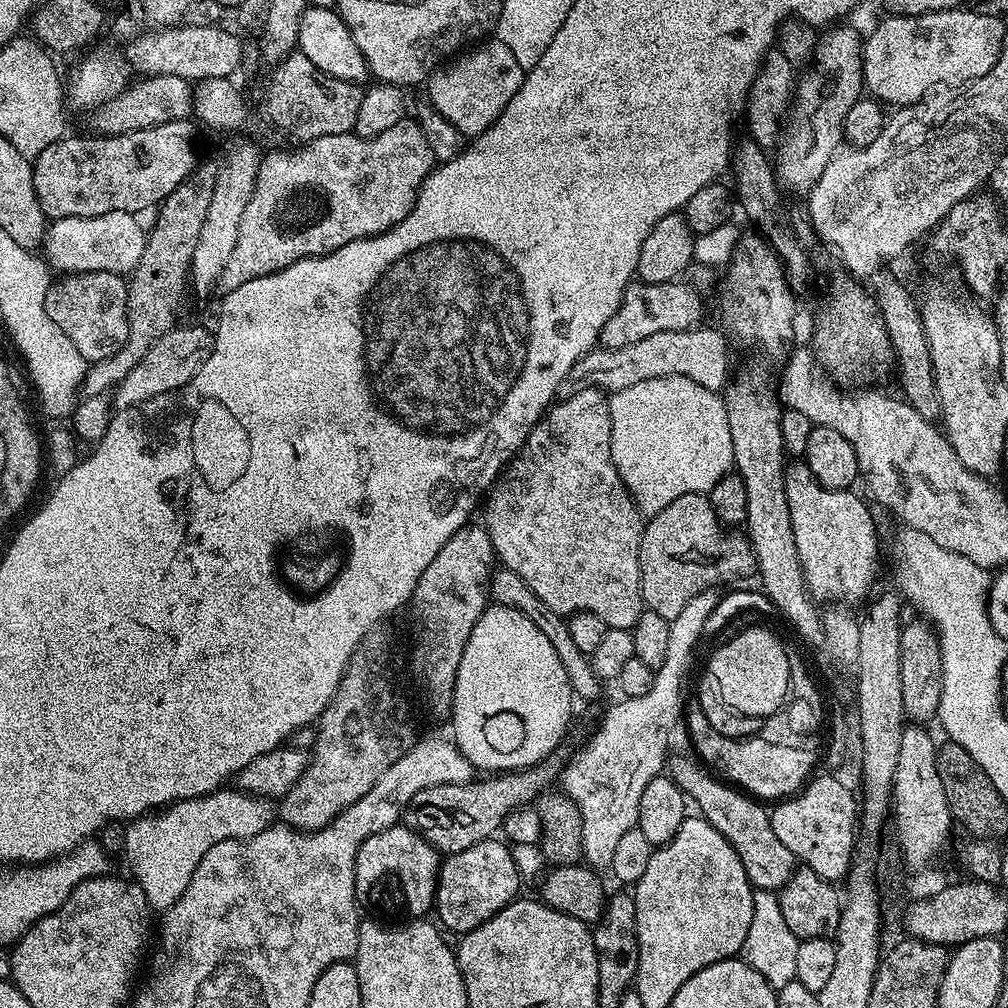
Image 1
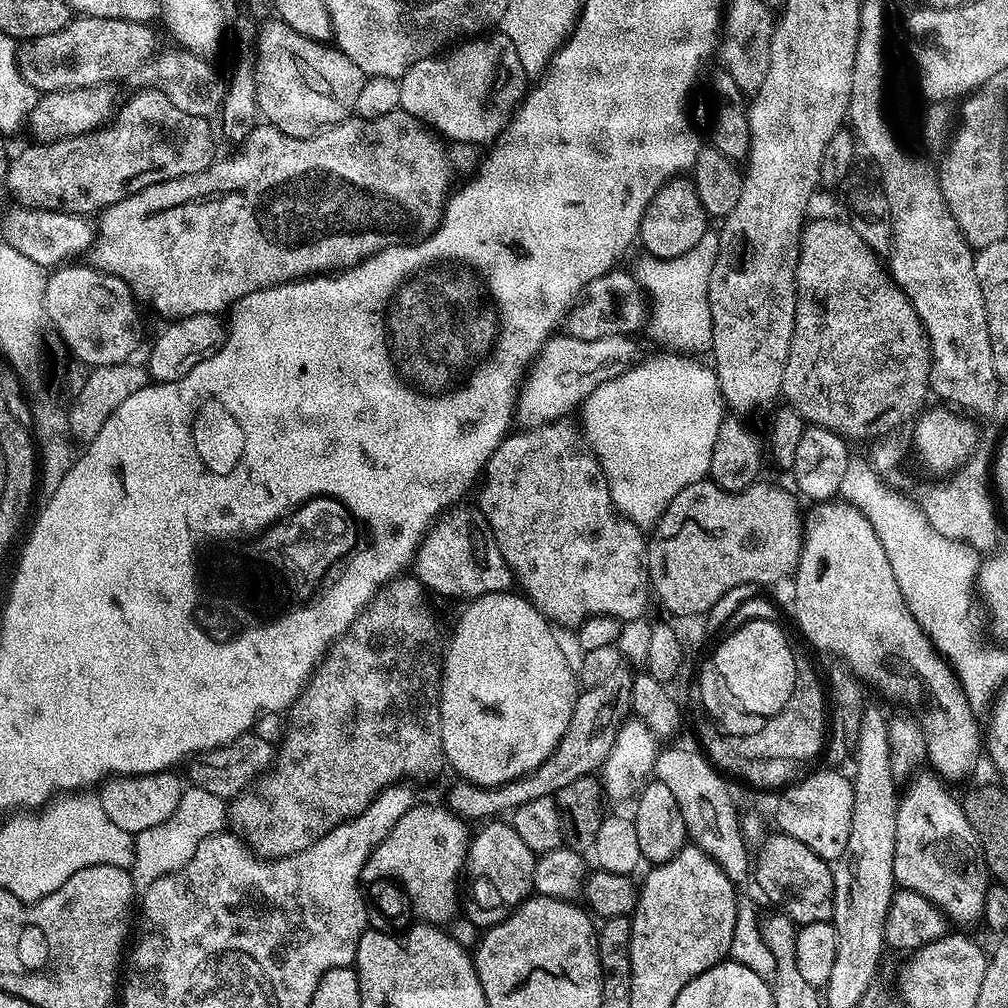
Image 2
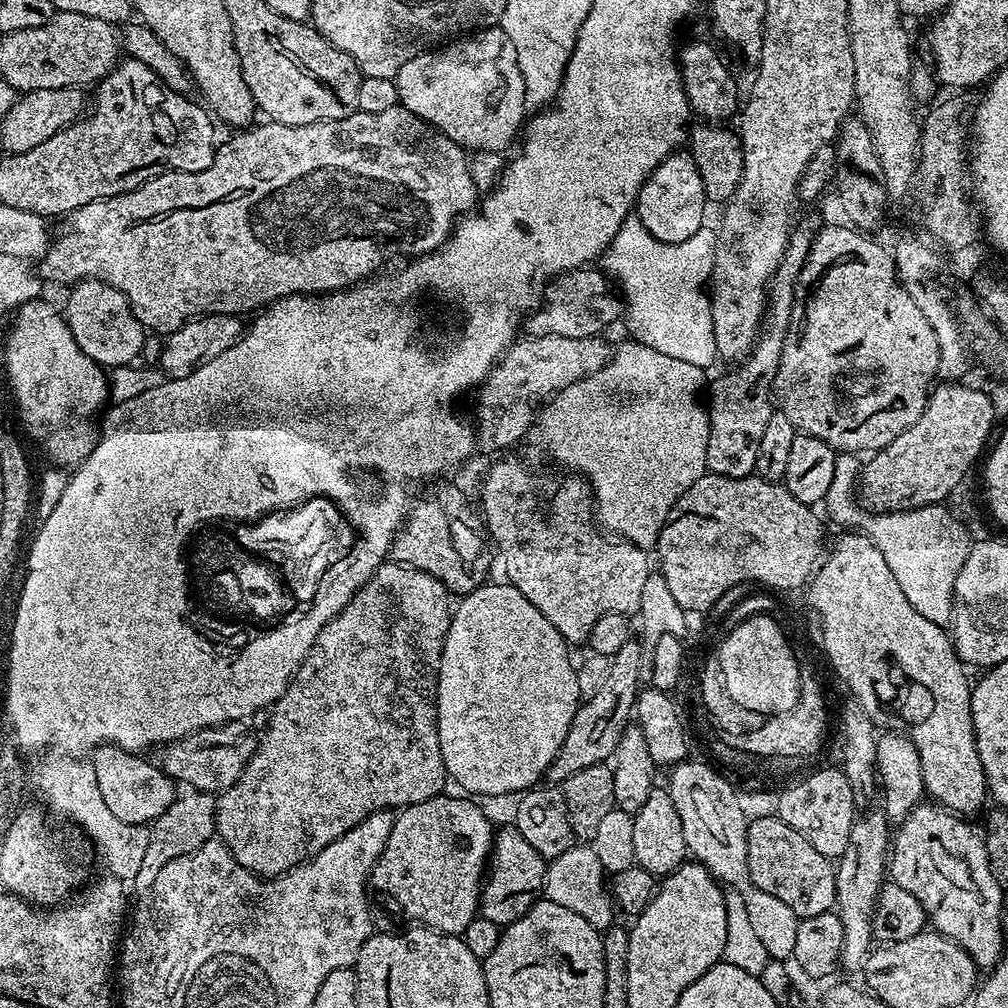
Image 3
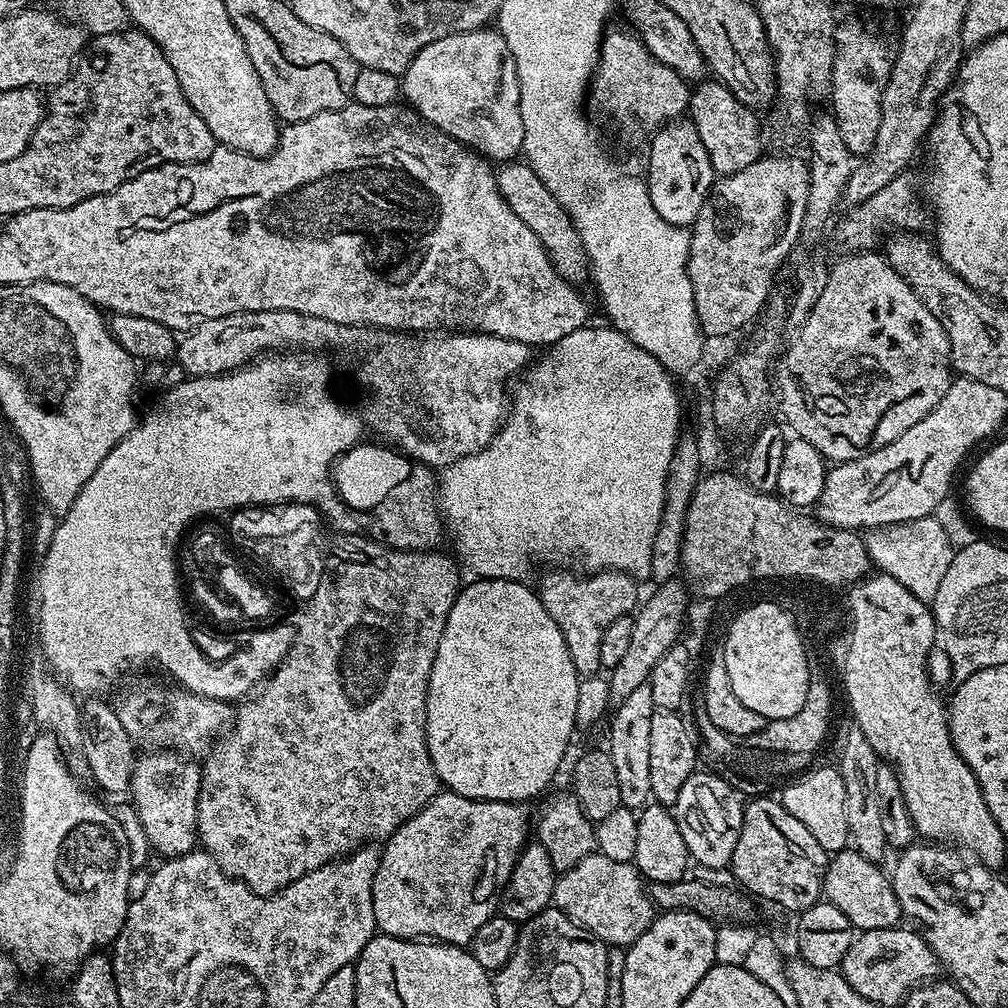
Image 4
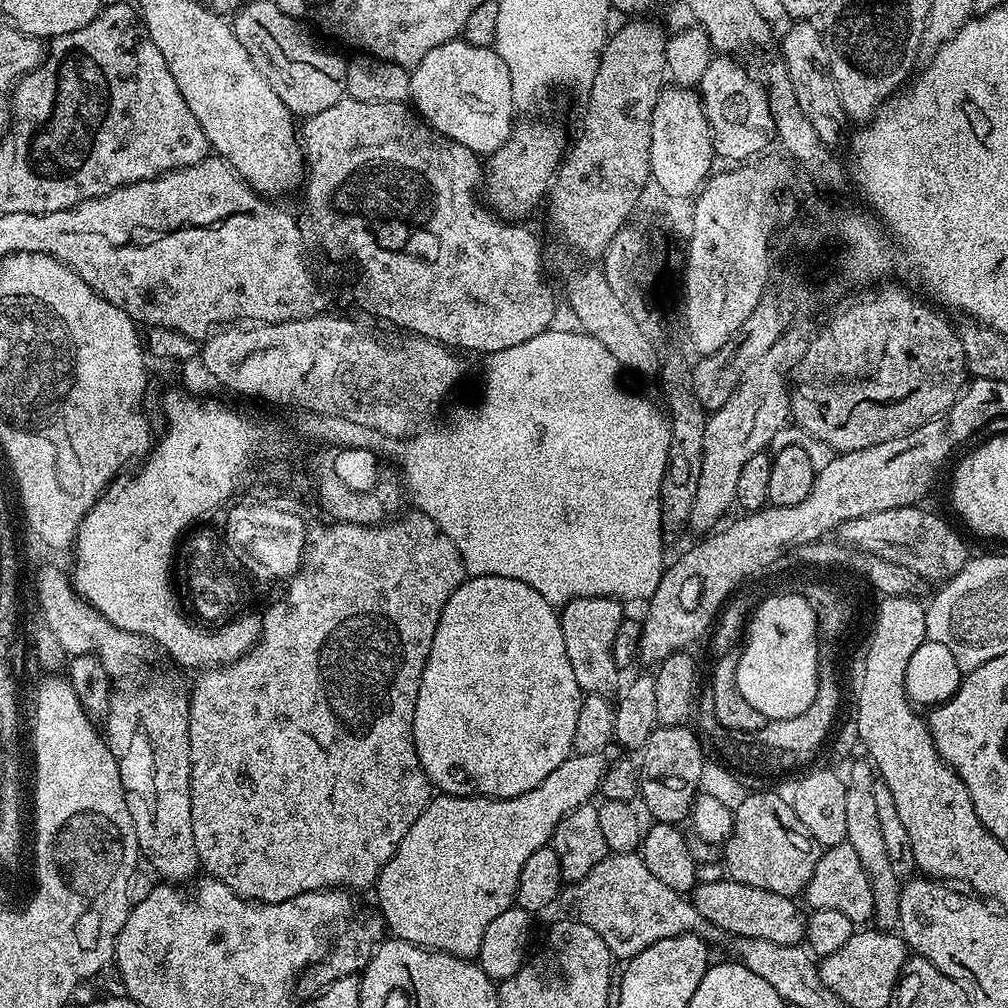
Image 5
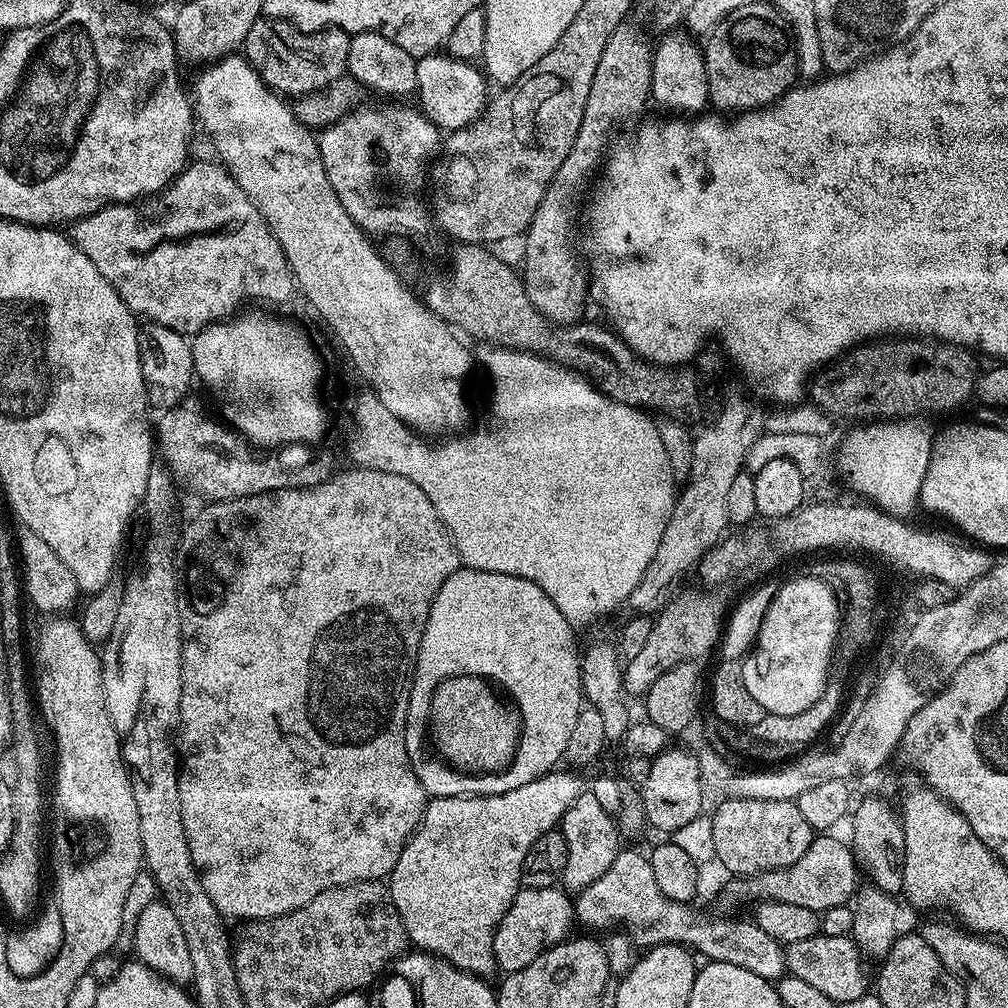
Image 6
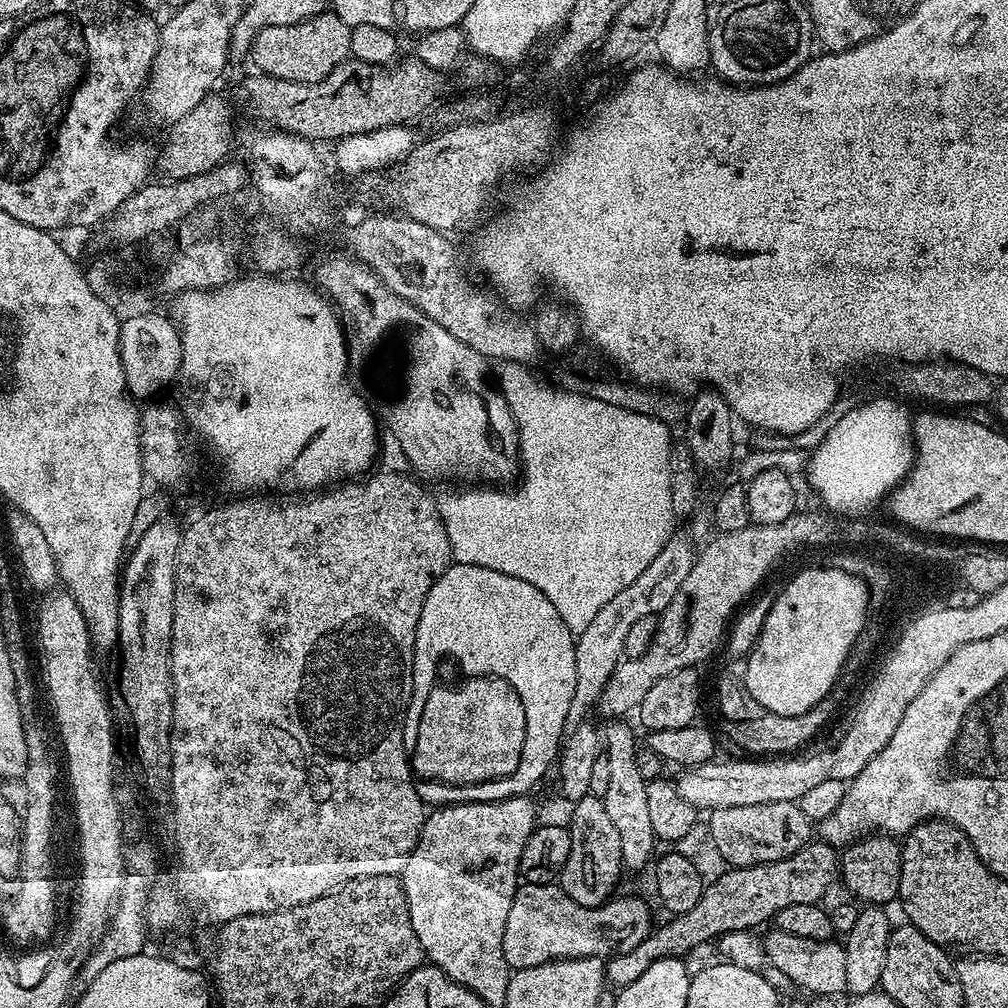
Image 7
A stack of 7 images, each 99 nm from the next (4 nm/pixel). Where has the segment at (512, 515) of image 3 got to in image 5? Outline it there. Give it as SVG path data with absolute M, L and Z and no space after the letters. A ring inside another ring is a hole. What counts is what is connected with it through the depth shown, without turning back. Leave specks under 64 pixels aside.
M587 596L578 598L563 605L559 609L562 639L566 641L566 658L570 658L570 667L574 670L574 678L578 678L581 693L594 696L613 695L619 689L621 669L616 667L612 647L614 634L618 634L618 626L625 620L625 605L610 596Z

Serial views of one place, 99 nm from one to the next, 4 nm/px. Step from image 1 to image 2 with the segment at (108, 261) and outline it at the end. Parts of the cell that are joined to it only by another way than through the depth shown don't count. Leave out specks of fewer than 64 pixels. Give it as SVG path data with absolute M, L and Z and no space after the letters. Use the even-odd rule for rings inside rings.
M23 206L10 213L4 220L2 237L19 253L40 264L45 270L55 269L65 262L75 261L94 244L94 224L87 215L75 212L58 212L50 208L26 208Z

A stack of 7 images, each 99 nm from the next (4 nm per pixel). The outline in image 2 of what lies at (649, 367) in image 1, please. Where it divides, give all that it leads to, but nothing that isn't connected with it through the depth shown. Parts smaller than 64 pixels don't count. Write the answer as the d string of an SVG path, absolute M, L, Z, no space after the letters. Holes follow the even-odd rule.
M557 334L537 357L530 377L518 397L518 420L525 429L563 420L581 407L584 399L606 382L623 375L641 359L640 348L632 336L607 336L583 340L571 334Z

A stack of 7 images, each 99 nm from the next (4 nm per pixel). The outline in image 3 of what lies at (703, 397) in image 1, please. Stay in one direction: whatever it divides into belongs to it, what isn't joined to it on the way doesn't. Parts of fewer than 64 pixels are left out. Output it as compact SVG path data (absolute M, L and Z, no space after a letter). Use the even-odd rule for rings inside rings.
M627 342L628 344L624 344L620 349L613 351L611 353L608 365L601 370L601 372L595 372L593 376L588 376L584 380L580 380L577 384L572 384L566 390L562 390L561 392L557 392L555 396L552 397L551 400L547 401L541 407L537 417L536 423L534 425L534 436L536 432L536 440L541 444L542 447L545 448L546 451L549 452L550 455L553 456L554 459L557 460L558 463L561 464L562 467L568 468L569 473L579 474L584 477L585 480L588 481L592 486L592 499L594 501L594 516L598 521L599 527L603 529L603 531L619 538L622 540L628 540L631 544L636 544L642 549L652 550L655 549L656 539L660 536L660 531L662 530L662 526L666 522L666 518L670 514L670 510L674 506L674 502L678 502L678 498L682 498L682 494L686 494L686 490L690 490L690 486L694 486L694 482L698 482L698 478L702 478L708 472L708 467L706 466L706 442L708 441L708 410L707 407L702 403L702 396L700 400L700 391L705 391L706 388L706 380L704 384L704 376L706 376L705 369L699 368L698 366L690 366L690 362L682 362L682 358L669 358L667 354L658 354L658 350L650 350L650 346L646 346L645 344L637 344L635 342Z

